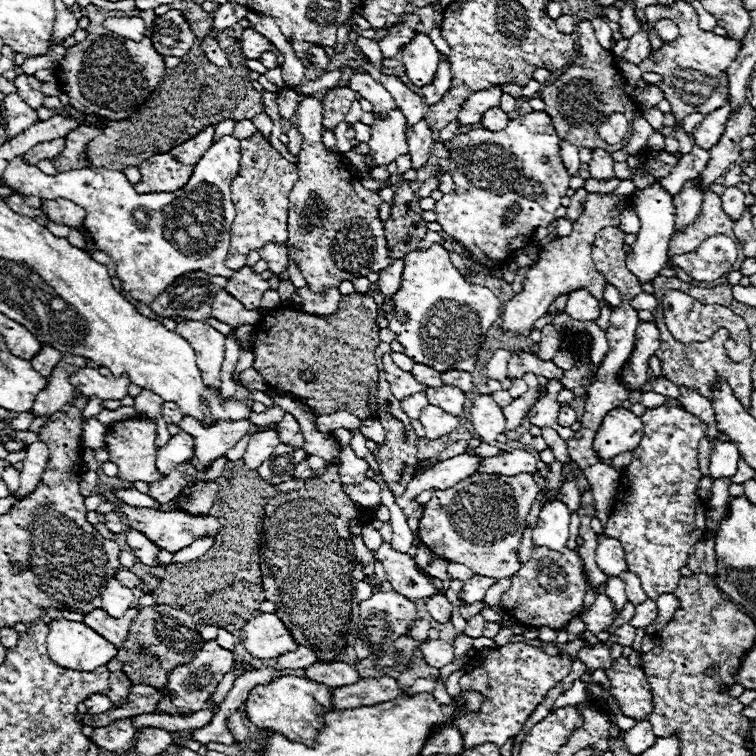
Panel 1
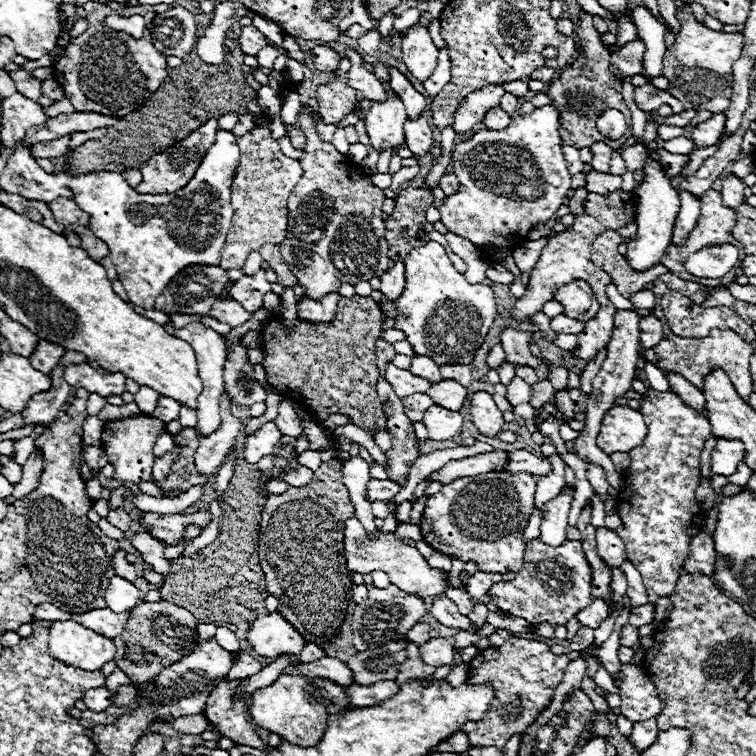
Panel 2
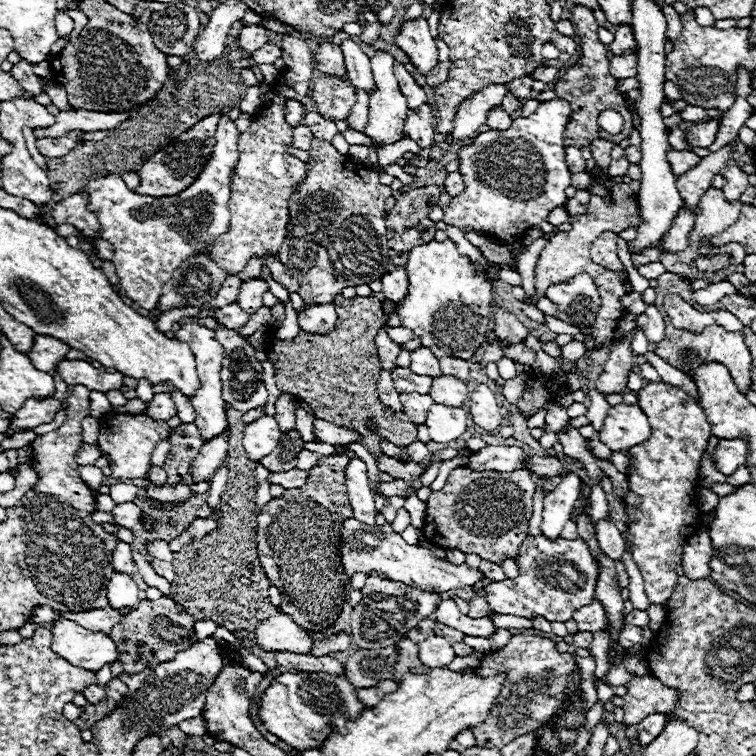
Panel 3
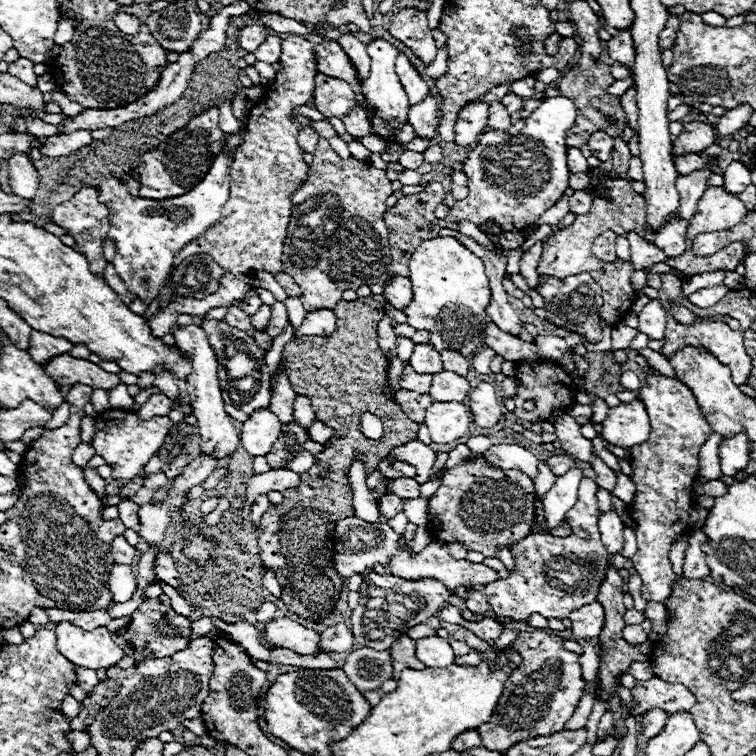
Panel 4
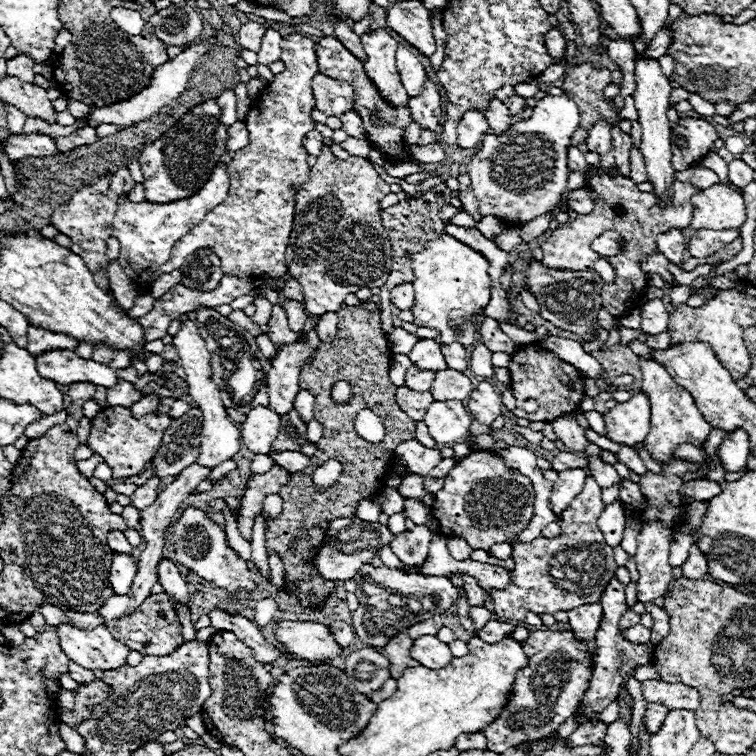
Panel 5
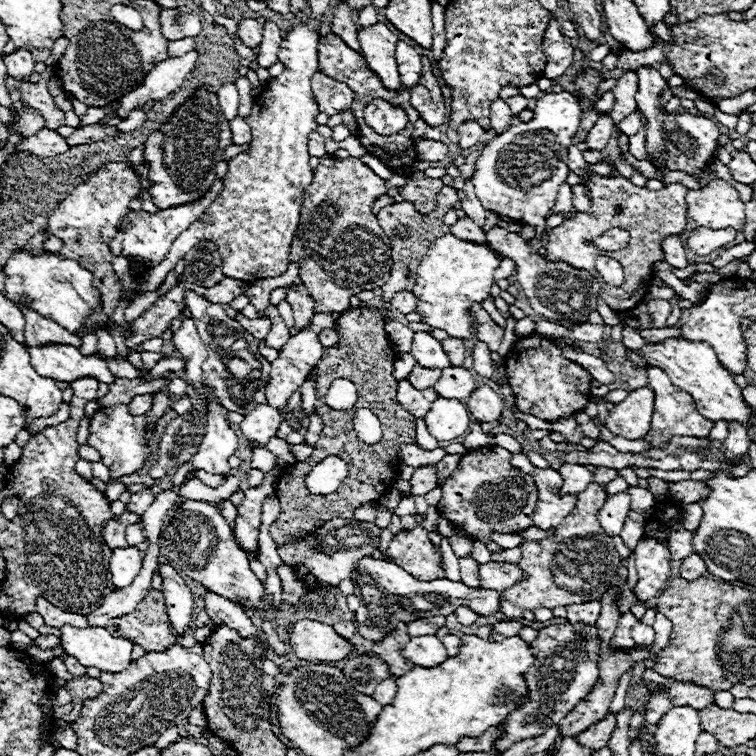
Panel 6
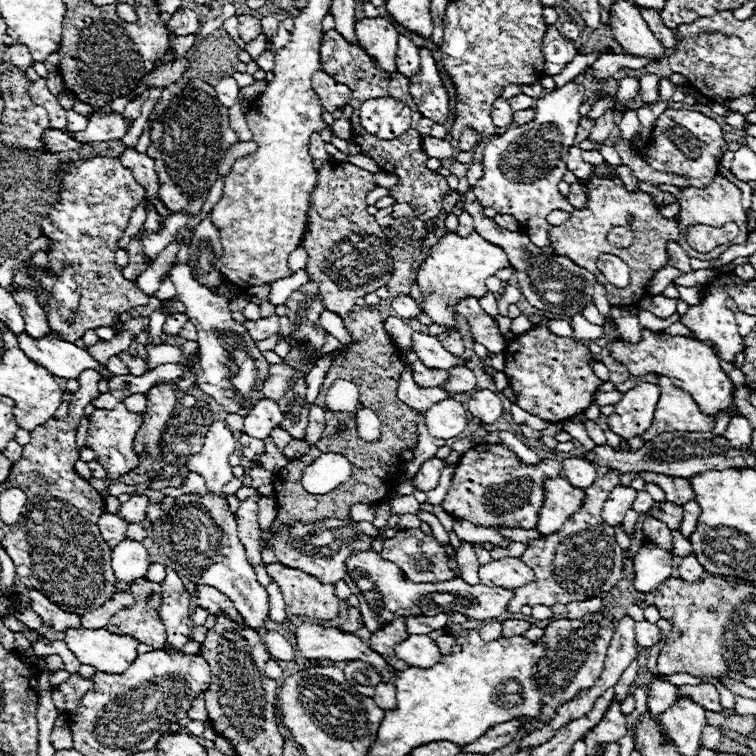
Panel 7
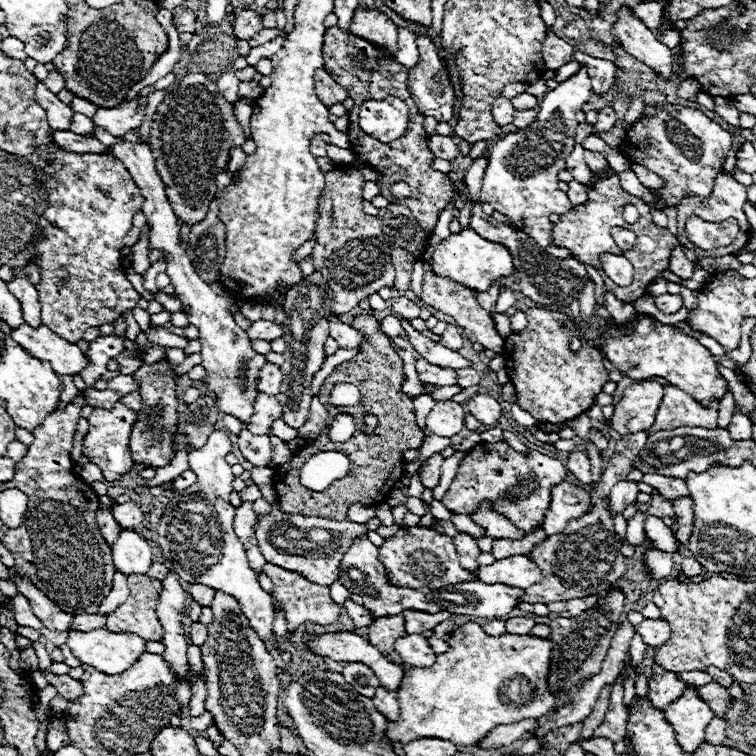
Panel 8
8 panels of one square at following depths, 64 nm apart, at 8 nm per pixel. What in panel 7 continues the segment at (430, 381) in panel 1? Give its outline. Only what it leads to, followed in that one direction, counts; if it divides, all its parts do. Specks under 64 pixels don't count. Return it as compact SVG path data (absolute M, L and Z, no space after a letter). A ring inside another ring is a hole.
M422 332L412 334L412 352L416 352L418 358L426 366L434 366L440 370L448 370L452 366L464 366L466 364L464 358L450 354L434 336L428 336Z

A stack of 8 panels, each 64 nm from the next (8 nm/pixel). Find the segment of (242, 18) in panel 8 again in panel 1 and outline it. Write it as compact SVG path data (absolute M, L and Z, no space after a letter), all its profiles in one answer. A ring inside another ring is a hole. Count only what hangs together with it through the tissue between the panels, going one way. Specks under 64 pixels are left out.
M246 28L242 32L242 52L244 52L244 56L258 60L264 50L274 50L274 46L262 34L258 34L256 30Z

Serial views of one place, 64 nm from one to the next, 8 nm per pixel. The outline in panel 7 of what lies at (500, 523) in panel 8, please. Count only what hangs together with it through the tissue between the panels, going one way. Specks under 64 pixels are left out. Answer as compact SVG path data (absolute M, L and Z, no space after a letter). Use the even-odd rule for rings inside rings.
M496 526L496 530L498 530L504 538L510 538L510 540L514 540L514 542L530 542L530 540L536 540L536 538L542 536L536 528L534 528L534 530L516 530L516 528L508 528L508 526L504 526L504 528Z

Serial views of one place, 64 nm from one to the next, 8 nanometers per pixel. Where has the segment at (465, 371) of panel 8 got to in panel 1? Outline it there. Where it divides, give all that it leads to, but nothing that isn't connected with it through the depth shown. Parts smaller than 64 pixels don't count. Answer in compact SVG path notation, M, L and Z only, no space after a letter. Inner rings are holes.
M442 384L440 388L428 388L426 396L430 398L430 404L442 406L442 410L446 410L448 414L460 414L466 400L466 394L458 386L448 384Z

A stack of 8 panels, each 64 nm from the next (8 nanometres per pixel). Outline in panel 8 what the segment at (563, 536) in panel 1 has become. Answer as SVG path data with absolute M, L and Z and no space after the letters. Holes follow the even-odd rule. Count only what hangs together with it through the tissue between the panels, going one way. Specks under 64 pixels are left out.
M576 450L576 452L572 452L570 456L568 456L568 470L580 480L580 482L584 482L584 484L590 484L590 480L592 480L592 474L590 474L590 458L584 454L584 452L580 452L580 450Z

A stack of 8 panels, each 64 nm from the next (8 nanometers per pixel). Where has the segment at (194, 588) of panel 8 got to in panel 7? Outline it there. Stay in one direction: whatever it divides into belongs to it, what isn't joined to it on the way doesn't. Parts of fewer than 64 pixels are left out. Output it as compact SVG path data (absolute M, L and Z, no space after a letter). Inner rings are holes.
M196 586L194 596L198 598L198 606L202 606L204 610L208 610L210 614L226 612L226 614L230 614L230 618L240 620L240 614L232 606L232 602L226 596L222 596L218 590L214 590L212 586Z

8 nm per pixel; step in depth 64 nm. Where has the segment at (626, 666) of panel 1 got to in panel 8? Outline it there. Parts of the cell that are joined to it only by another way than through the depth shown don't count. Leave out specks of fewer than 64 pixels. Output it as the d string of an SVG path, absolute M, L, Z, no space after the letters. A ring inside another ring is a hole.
M710 682L698 688L700 696L706 698L706 702L710 702L710 708L716 712L716 716L724 716L728 714L728 710L732 708L732 696L730 696L730 688L724 688L718 682Z

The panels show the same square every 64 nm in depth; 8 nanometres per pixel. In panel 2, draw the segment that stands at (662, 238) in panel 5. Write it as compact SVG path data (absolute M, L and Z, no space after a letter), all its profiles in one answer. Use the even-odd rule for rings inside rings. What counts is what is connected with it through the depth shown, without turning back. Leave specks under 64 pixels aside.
M680 192L680 212L676 216L674 230L672 230L672 244L674 246L684 244L690 230L696 226L698 216L700 216L700 200L692 198L692 194Z

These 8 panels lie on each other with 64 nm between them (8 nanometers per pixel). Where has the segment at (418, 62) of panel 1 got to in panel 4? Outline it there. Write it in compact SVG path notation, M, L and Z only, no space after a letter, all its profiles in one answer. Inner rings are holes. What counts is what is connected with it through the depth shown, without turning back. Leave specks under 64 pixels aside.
M412 6L396 10L390 20L390 34L412 48L422 62L430 64L434 60L438 48L434 44L424 10L416 10Z

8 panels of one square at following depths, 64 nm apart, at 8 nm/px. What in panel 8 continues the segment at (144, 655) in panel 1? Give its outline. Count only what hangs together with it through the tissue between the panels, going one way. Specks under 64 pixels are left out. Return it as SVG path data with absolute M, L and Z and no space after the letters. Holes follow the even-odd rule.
M146 574L128 576L130 598L106 616L106 630L134 632L146 640L160 640L162 626L156 618L156 604L160 596L160 580Z

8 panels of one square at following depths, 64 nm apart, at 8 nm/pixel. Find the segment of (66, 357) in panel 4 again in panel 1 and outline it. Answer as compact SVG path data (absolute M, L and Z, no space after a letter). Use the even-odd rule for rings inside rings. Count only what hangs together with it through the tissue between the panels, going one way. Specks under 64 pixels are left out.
M80 368L78 372L70 374L70 384L86 394L88 398L90 396L98 396L102 400L122 400L126 394L128 394L128 386L130 386L130 380L122 374L122 376L102 376L96 368Z

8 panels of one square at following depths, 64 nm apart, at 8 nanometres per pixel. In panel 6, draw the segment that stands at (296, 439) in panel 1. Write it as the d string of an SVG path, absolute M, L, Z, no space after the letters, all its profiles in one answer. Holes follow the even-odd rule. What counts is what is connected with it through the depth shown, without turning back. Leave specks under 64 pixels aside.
M314 314L314 320L310 322L310 328L300 331L296 335L292 335L287 343L282 346L279 351L278 360L272 362L272 370L270 370L270 380L266 382L266 400L270 402L270 406L280 408L286 404L286 400L290 398L290 394L294 390L298 390L302 386L302 382L306 380L306 374L312 370L310 366L316 366L320 356L322 356L322 344L318 342L318 332L324 328L332 328L338 332L338 320L332 314Z

